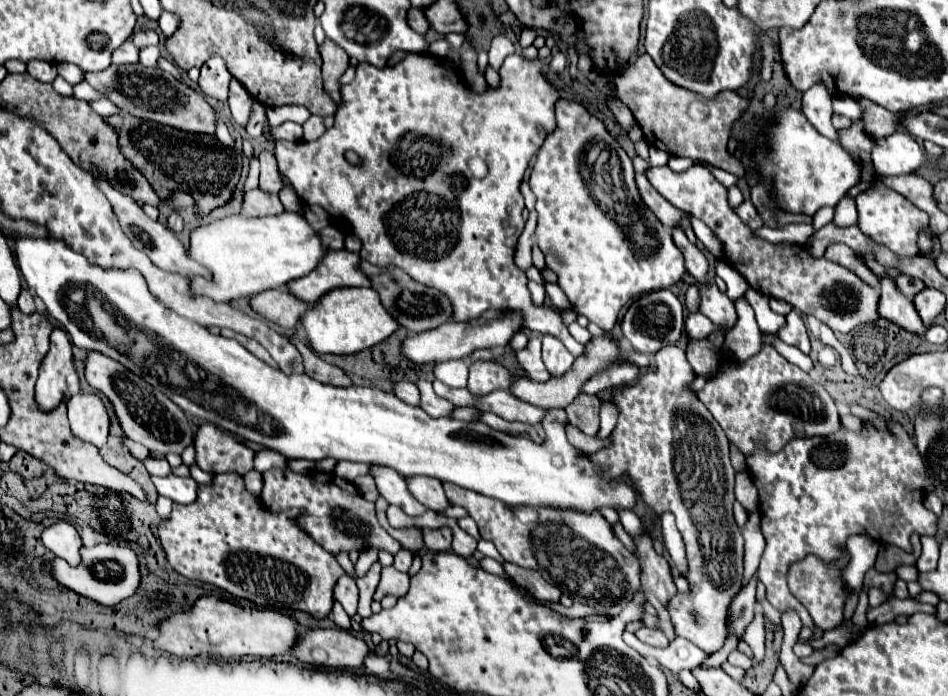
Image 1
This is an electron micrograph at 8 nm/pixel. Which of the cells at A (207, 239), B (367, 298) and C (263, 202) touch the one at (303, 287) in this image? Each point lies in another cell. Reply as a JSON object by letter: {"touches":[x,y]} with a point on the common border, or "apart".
{"A":{"touches":[307,273]},"B":{"touches":[339,287]},"C":"apart"}

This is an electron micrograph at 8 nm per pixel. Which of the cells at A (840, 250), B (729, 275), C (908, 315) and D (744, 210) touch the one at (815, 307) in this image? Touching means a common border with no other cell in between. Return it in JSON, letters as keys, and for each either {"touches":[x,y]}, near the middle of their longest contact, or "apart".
{"A":{"touches":[851,271]},"B":{"touches":[737,271]},"C":{"touches":[877,302]},"D":{"touches":[742,220]}}

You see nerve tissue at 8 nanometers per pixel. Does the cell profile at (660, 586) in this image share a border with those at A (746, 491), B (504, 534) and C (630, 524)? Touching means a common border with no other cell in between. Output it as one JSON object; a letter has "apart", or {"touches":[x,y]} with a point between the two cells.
{"A":"apart","B":{"touches":[640,570]},"C":{"touches":[641,534]}}

